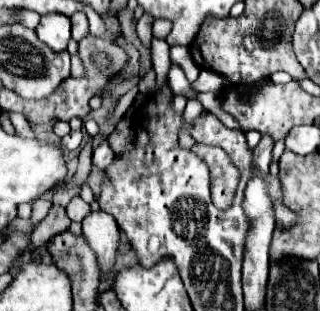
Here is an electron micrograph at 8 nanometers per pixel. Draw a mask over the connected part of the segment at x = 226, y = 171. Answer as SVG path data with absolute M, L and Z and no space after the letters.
M195 144L191 150L209 164L212 176L212 202L215 202L215 206L219 206L219 208L227 208L227 204L231 204L231 200L233 200L233 194L235 194L235 188L239 182L237 168L229 162L229 156L219 146Z

